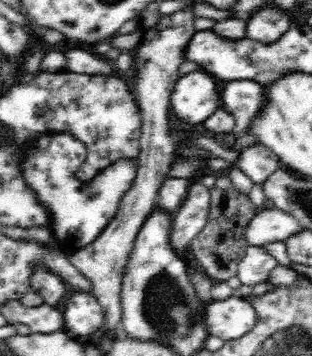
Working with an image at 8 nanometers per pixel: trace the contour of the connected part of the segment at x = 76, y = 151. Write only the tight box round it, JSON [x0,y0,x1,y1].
[23,135,138,256]

